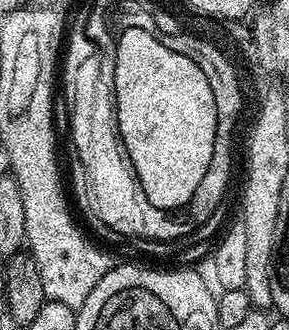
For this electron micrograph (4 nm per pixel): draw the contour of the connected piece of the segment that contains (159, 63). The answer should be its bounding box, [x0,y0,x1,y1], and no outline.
[119,28,217,205]

